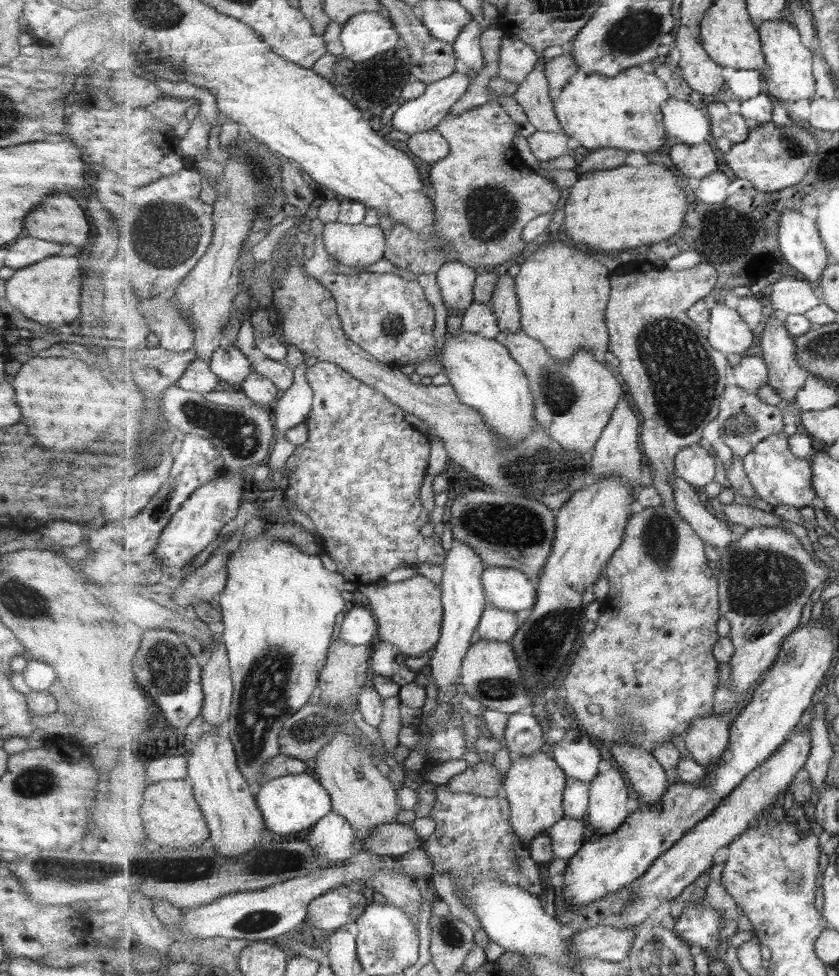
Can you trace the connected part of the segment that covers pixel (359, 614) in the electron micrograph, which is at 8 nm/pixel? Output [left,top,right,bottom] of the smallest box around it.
[339,604,379,646]

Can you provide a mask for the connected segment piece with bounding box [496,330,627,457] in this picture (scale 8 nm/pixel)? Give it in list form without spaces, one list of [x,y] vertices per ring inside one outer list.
[[[519,330],[517,334],[501,332],[496,339],[510,350],[526,371],[536,397],[535,419],[540,426],[545,427],[550,436],[569,452],[583,456],[589,453],[592,457],[595,446],[618,409],[621,396],[627,394],[611,367],[599,362],[591,350],[580,350],[569,362],[559,362],[543,342],[525,330]]]

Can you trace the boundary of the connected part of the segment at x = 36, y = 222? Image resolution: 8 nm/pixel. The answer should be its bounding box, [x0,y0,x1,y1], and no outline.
[23,194,91,251]

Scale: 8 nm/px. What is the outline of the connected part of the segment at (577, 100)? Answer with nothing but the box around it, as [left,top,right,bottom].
[554,67,669,153]

